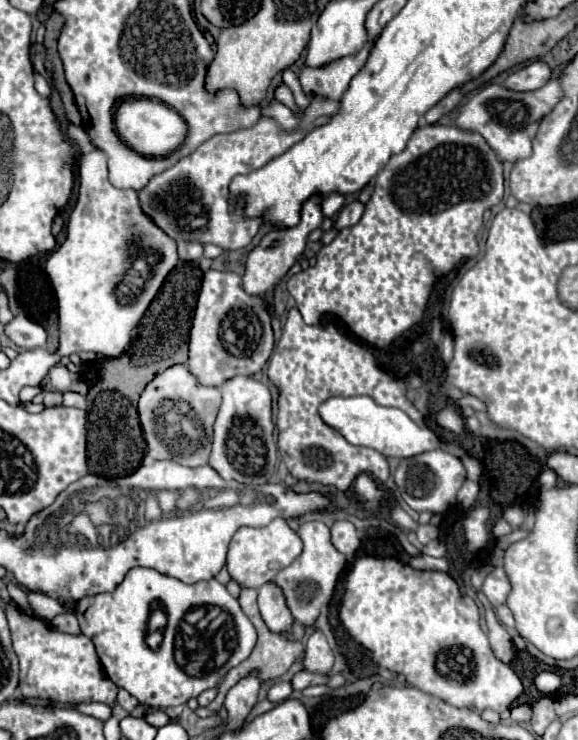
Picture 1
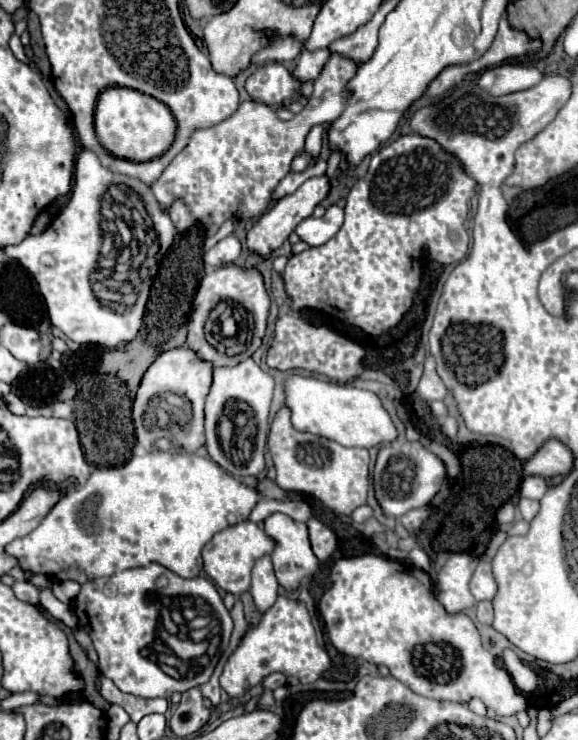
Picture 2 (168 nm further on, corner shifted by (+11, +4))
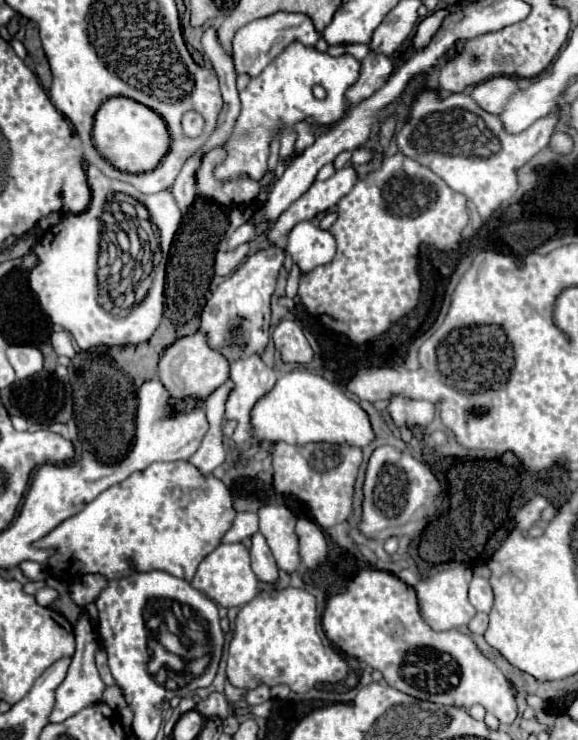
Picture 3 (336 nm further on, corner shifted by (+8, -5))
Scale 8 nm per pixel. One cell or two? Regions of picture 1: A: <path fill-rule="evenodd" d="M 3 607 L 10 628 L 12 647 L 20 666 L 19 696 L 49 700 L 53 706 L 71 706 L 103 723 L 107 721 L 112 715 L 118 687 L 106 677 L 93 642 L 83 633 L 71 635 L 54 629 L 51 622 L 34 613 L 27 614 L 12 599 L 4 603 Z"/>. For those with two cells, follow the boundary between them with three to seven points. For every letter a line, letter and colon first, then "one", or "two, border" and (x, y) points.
A: two, border (71, 706), (78, 702), (100, 701), (107, 703), (111, 707)

